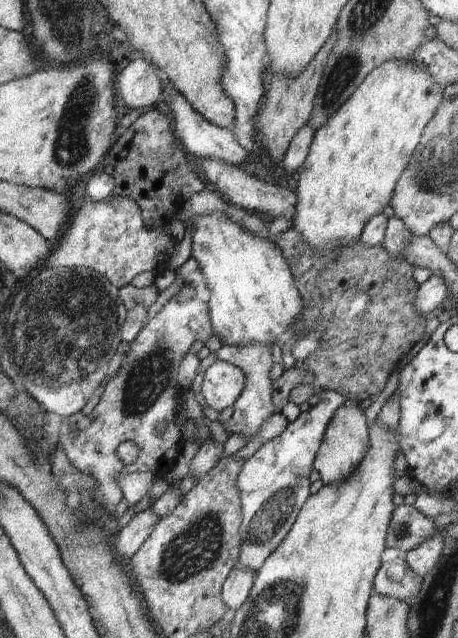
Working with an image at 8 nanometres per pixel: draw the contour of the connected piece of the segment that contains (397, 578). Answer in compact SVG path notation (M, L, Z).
M401 557L380 562L372 580L373 592L398 599L415 598L421 578Z

